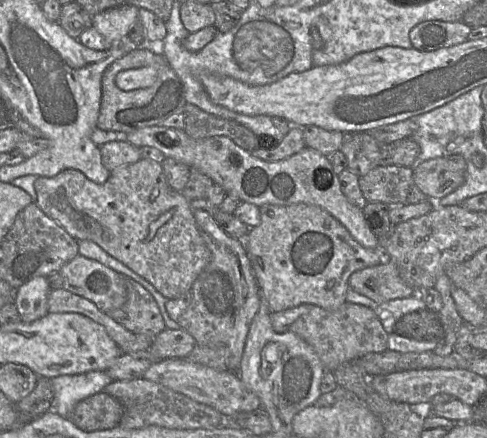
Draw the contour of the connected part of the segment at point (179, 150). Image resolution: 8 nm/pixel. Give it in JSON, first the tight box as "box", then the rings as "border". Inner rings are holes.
{"box":[127,125,379,249],"border":[[[162,125],[144,127],[132,131],[127,134],[127,141],[138,148],[146,146],[154,147],[161,151],[166,158],[175,159],[187,165],[190,169],[198,170],[209,177],[214,184],[221,186],[227,195],[236,196],[241,202],[252,203],[258,207],[263,205],[288,206],[298,203],[319,206],[337,219],[360,245],[371,249],[379,248],[379,239],[368,226],[363,210],[350,203],[343,194],[338,174],[335,173],[329,157],[314,149],[305,147],[286,159],[276,162],[266,162],[237,146],[226,136],[193,139],[184,130]]]}

